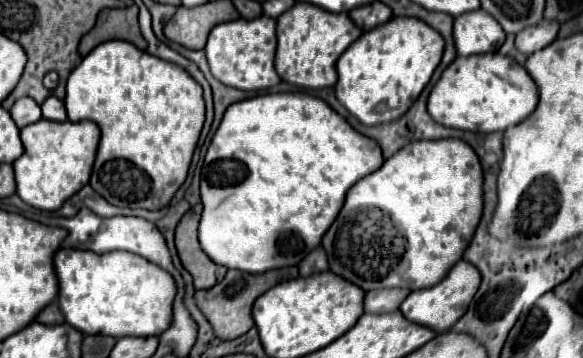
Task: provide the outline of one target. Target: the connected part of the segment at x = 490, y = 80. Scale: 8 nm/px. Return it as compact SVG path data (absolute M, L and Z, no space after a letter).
M501 54L457 56L441 74L429 94L427 110L431 118L447 128L469 132L505 132L521 124L537 108L537 86L523 66Z

